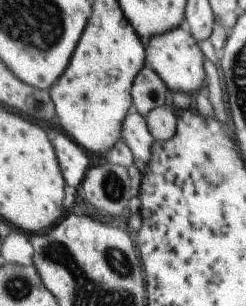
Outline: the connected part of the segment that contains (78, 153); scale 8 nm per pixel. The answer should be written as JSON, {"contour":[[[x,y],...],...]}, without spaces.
{"contour":[[[58,134],[55,138],[55,150],[59,156],[66,184],[72,190],[78,190],[79,184],[86,181],[85,176],[91,166],[87,152],[67,134]]]}

